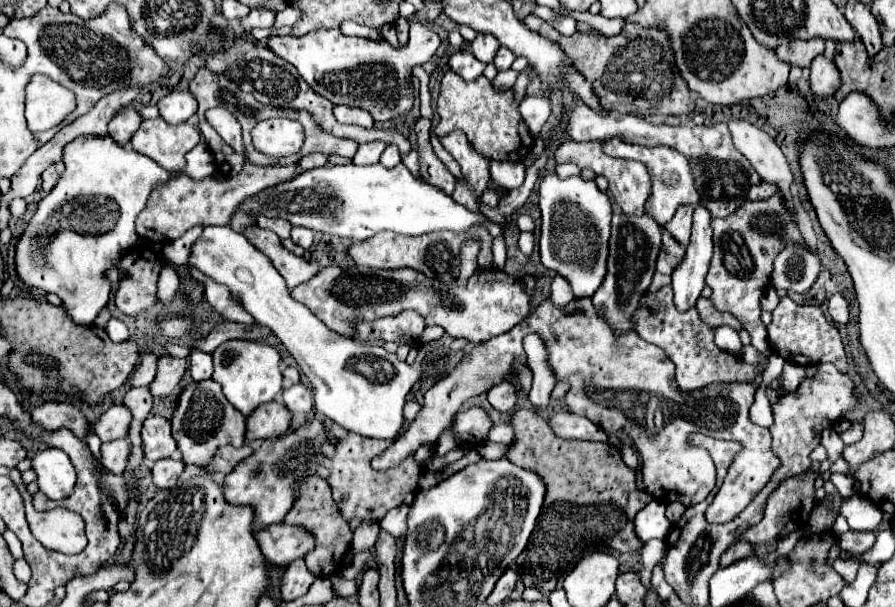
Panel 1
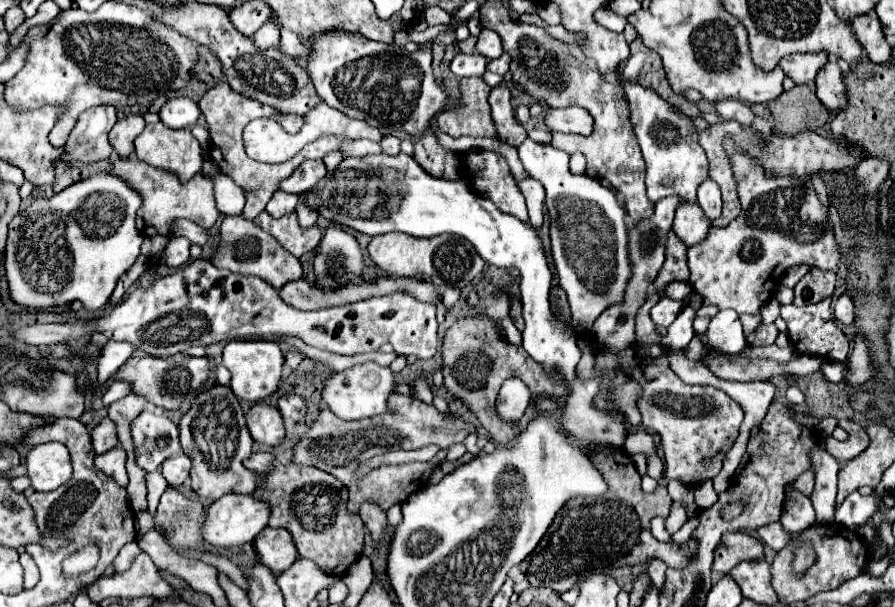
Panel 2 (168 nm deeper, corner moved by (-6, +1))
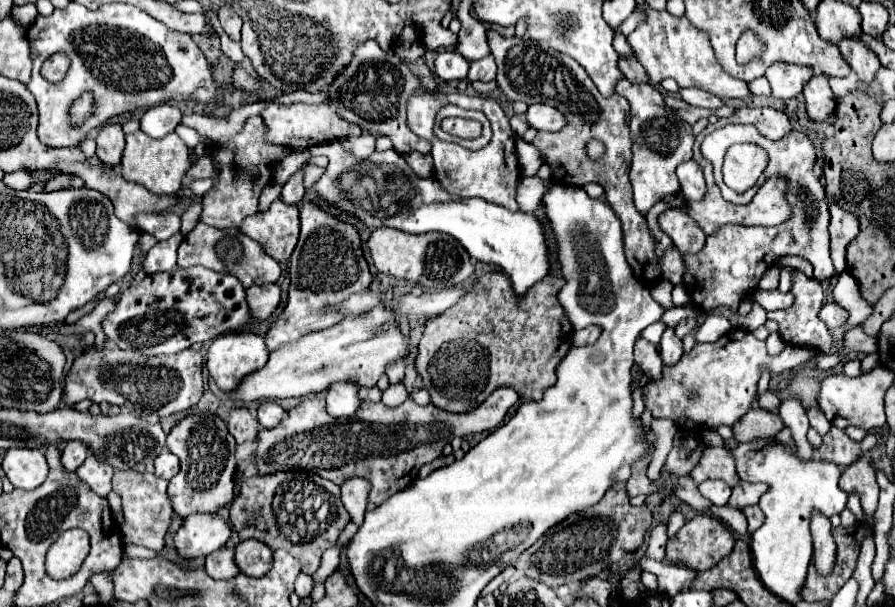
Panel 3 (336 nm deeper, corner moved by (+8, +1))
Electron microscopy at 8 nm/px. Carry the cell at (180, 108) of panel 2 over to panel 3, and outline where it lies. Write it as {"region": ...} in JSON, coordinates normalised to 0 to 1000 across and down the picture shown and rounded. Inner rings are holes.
{"region":[[[174,171],[172,178],[163,181],[156,194],[156,211],[168,227],[183,227],[185,221],[194,217],[194,211],[201,204],[203,185],[192,171]]]}

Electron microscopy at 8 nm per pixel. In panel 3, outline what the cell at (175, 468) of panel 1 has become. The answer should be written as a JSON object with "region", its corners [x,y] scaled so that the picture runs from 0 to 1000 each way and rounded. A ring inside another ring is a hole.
{"region":[[[181,745],[181,748],[172,758],[172,771],[174,771],[172,781],[174,781],[177,787],[190,791],[192,784],[199,781],[201,764],[199,764],[199,755],[197,755],[194,748],[190,748],[190,745]]]}

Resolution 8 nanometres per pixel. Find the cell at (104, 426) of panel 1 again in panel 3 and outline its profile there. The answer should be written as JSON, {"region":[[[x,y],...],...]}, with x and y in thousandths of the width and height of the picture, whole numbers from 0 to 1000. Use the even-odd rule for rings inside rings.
{"region":[[[78,725],[69,745],[69,764],[74,774],[85,774],[98,751],[98,738],[94,728]]]}

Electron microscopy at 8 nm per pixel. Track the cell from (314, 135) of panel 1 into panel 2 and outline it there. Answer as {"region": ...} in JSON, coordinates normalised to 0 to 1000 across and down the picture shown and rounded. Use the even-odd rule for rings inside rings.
{"region":[[[244,135],[237,148],[232,148],[228,155],[228,161],[223,165],[221,175],[223,175],[223,181],[226,181],[226,188],[228,188],[230,201],[232,201],[232,217],[237,224],[237,247],[235,247],[237,264],[244,270],[248,287],[257,290],[275,316],[275,339],[270,346],[270,359],[275,359],[275,362],[284,362],[297,343],[297,336],[311,313],[311,303],[317,293],[322,293],[340,264],[344,264],[344,260],[355,260],[358,264],[358,260],[362,260],[362,254],[366,254],[371,247],[378,247],[380,237],[387,231],[382,224],[360,224],[353,234],[349,234],[349,241],[340,241],[340,247],[335,254],[331,254],[328,260],[324,260],[324,264],[320,264],[315,270],[293,270],[293,267],[286,267],[286,264],[277,260],[275,250],[273,250],[273,234],[270,234],[273,208],[284,194],[304,194],[320,217],[328,216],[328,213],[333,213],[334,199],[339,199],[337,191],[311,186],[308,181],[304,181],[302,175],[295,175],[295,171],[282,165],[282,161],[275,161],[275,158],[261,152],[255,142],[255,135]],[[326,199],[333,199],[333,203]]]}

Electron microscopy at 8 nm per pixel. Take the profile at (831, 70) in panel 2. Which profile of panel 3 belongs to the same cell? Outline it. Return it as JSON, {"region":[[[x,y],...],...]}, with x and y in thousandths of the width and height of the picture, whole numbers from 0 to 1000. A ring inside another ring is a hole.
{"region":[[[909,122],[898,142],[901,185],[907,198],[923,198],[934,181],[934,161],[921,122]]]}

